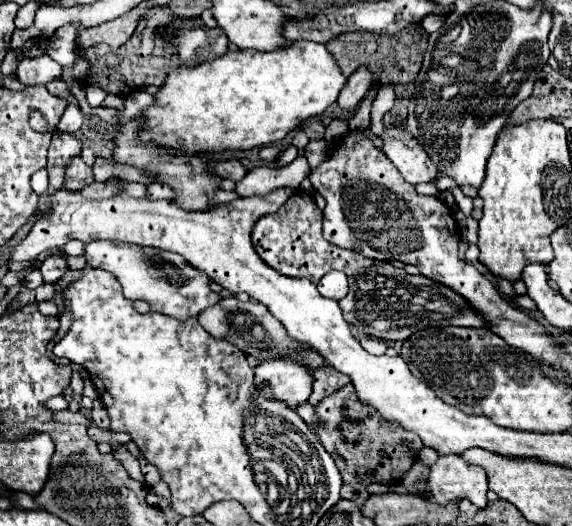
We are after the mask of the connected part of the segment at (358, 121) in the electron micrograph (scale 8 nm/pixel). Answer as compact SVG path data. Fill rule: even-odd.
M371 86L365 98L363 98L360 110L356 112L354 117L349 120L349 129L350 130L364 130L370 127L370 112L372 102L375 99L379 86Z

